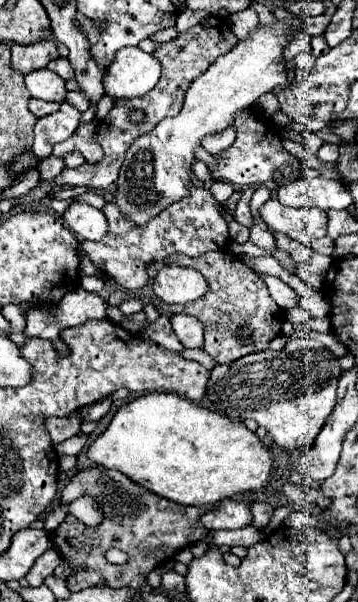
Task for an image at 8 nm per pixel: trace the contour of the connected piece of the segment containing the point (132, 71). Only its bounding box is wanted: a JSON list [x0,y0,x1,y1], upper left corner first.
[103,46,159,100]

